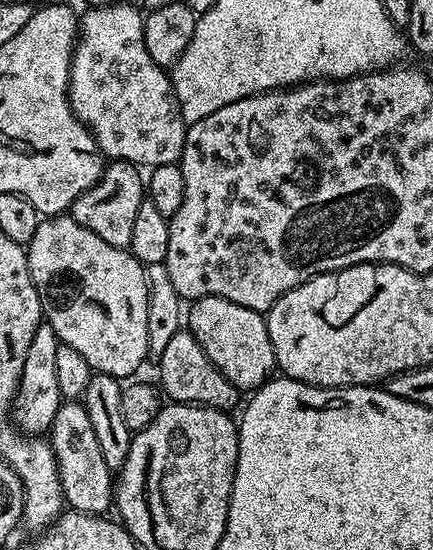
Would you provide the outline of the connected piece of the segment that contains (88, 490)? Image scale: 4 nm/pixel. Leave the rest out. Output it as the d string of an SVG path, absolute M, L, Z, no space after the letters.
M82 403L60 404L57 418L53 418L51 423L49 439L57 458L66 507L76 512L110 513L113 508L113 474L109 466L105 466L93 422L89 422L89 414L83 409Z

